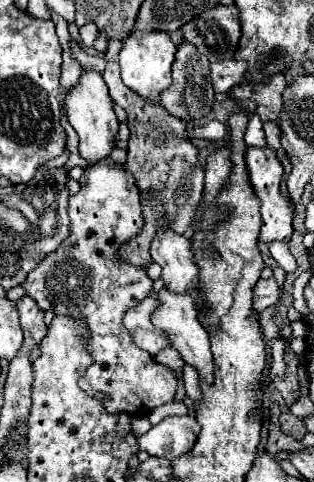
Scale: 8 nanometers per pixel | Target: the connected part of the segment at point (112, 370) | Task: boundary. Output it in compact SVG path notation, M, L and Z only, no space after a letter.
M112 158L88 166L78 182L80 182L80 192L68 198L68 218L70 218L68 236L54 252L44 256L44 260L28 274L28 278L20 286L26 290L26 296L30 296L38 304L42 312L54 310L54 314L58 316L80 318L88 328L90 338L86 342L86 348L94 360L94 366L86 372L84 380L80 380L80 386L84 386L86 392L92 396L98 396L98 392L110 394L110 402L106 402L108 412L146 416L152 408L172 402L178 382L172 368L156 362L154 356L148 356L144 350L132 344L132 338L128 336L128 330L122 324L124 314L152 292L152 280L144 270L132 268L130 264L116 260L116 248L124 240L136 236L136 232L142 228L140 192L134 188L134 180L124 170L124 166L114 164Z

